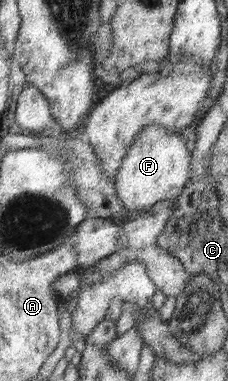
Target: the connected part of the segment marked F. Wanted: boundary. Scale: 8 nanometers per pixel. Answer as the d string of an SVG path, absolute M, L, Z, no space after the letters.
M155 123L145 127L127 153L115 181L115 188L125 209L143 213L169 201L173 210L188 183L193 161L194 156L188 151L182 133L171 133L166 127Z

